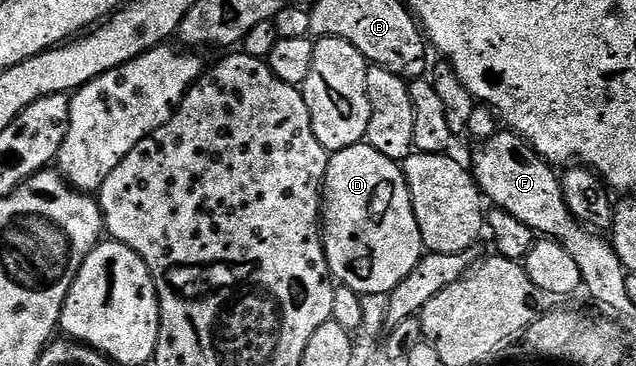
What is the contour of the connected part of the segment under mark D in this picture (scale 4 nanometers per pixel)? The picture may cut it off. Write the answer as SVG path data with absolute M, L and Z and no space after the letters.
M366 142L349 146L328 159L321 197L321 231L332 277L342 287L351 288L362 297L369 294L387 296L425 255L421 230L413 214L413 202L402 167L396 161L385 158L385 154L373 150Z

